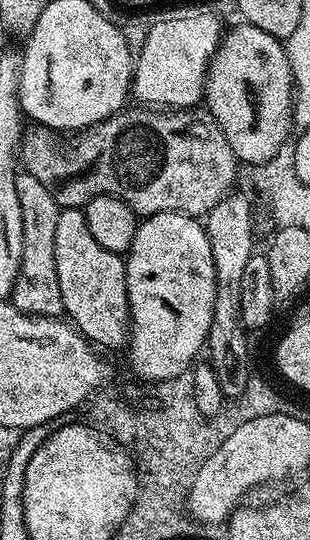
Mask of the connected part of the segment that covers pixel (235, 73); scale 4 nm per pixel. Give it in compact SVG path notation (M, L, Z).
M251 22L225 31L206 73L205 109L222 129L239 163L265 167L273 163L294 121L294 78L283 39L268 36Z

